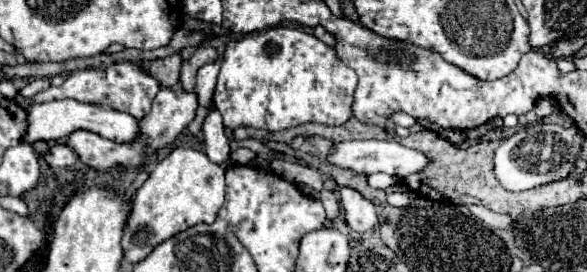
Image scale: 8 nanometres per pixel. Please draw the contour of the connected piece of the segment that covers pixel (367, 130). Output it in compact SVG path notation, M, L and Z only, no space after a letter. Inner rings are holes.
M354 117L350 121L346 121L340 127L326 127L326 125L316 125L314 133L322 135L322 137L330 137L336 141L348 141L348 139L392 139L386 131L372 127L372 125L364 125L360 121L354 121Z

